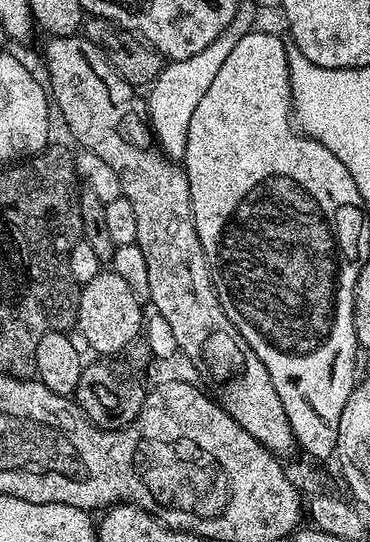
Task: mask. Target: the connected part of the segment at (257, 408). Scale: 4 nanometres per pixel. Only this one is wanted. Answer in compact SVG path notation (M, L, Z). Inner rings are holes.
M79 34L61 35L47 40L44 47L44 67L48 70L47 86L50 86L65 96L56 109L68 115L72 123L72 132L76 131L80 139L87 146L95 148L103 155L106 165L114 169L120 182L120 193L134 205L134 217L138 217L138 233L136 246L142 249L146 257L148 282L146 290L152 298L155 314L161 315L170 325L176 335L176 341L181 351L198 365L199 374L209 383L211 394L215 396L221 407L227 411L250 437L258 440L267 447L273 455L285 457L297 446L296 437L292 434L292 426L286 417L286 409L268 378L266 365L250 349L250 345L238 333L238 329L226 317L216 292L216 280L212 274L212 267L208 264L206 253L202 249L202 241L192 216L192 202L190 201L190 185L188 175L179 162L173 161L160 150L154 142L154 136L149 120L136 108L136 95L133 84L120 76L111 59L88 39Z

